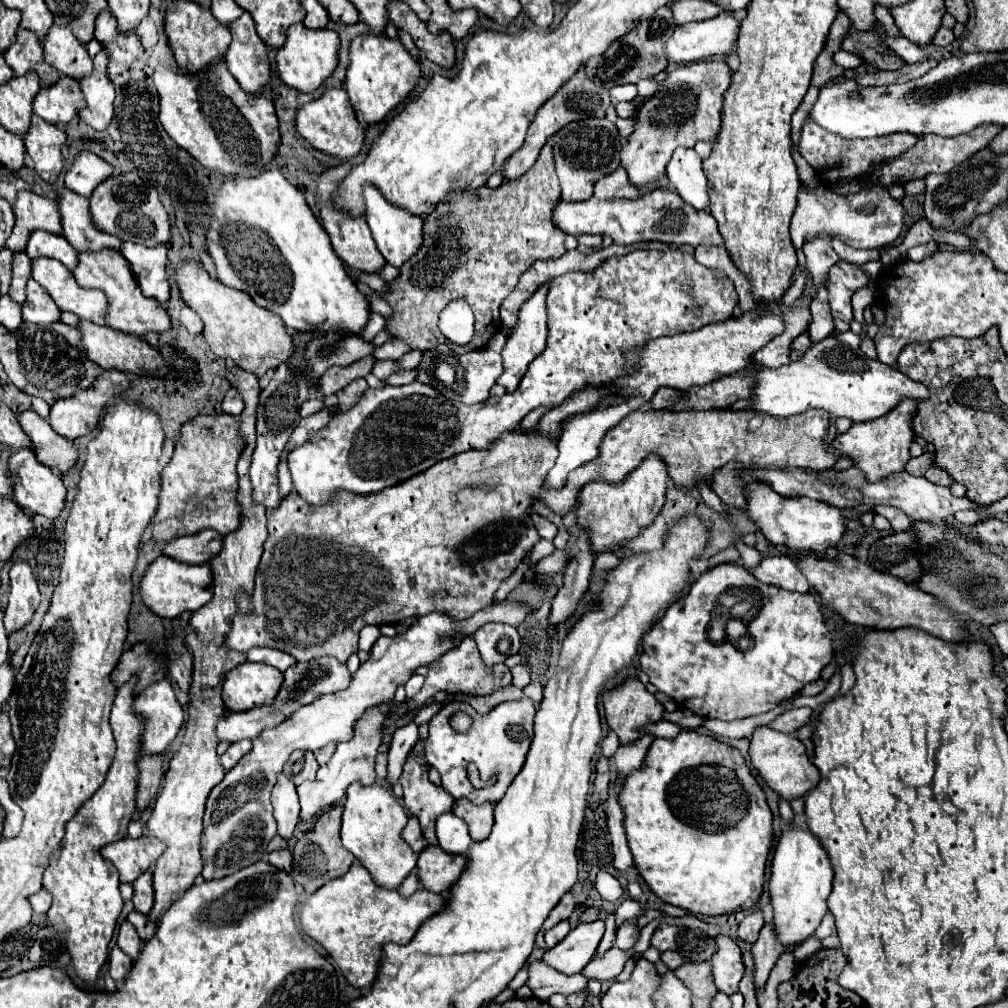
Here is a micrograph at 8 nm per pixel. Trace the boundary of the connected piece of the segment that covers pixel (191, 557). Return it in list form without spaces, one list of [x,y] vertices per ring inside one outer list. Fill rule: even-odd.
[[[202,530],[170,540],[164,548],[164,554],[186,564],[206,564],[214,558],[214,554],[220,554],[220,550],[222,536],[216,534],[216,530]]]

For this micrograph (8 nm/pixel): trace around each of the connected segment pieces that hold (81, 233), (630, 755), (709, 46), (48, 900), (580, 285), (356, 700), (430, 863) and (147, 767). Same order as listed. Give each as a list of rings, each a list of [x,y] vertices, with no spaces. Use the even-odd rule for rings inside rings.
[[[74,192],[60,194],[60,214],[62,214],[62,236],[78,252],[98,252],[104,248],[120,250],[120,238],[104,234],[92,226],[92,216],[88,214],[88,198]]]
[[[644,736],[644,738],[638,738],[636,742],[632,742],[632,746],[620,746],[614,754],[618,774],[622,774],[626,778],[630,772],[638,770],[642,766],[642,760],[644,760],[652,740],[654,740],[652,736]]]
[[[720,12],[716,18],[678,26],[676,32],[672,34],[672,38],[666,42],[666,54],[668,54],[670,62],[696,62],[696,60],[704,60],[710,56],[724,56],[726,58],[736,48],[738,28],[740,28],[740,20],[734,16],[734,12],[732,14]]]
[[[42,888],[42,890],[38,890],[36,894],[30,896],[30,904],[32,904],[32,908],[34,908],[36,914],[46,914],[48,908],[50,908],[50,904],[52,904],[52,896],[48,894],[48,890]]]
[[[634,250],[620,258],[608,258],[604,266],[592,272],[566,272],[552,280],[548,288],[548,342],[546,350],[536,356],[524,374],[522,382],[512,394],[502,398],[490,398],[482,404],[464,406],[444,398],[438,390],[422,382],[406,386],[386,386],[372,390],[360,398],[360,402],[346,414],[336,414],[326,428],[316,432],[308,442],[294,448],[288,456],[288,468],[294,480],[294,490],[310,504],[326,504],[334,492],[348,490],[354,494],[372,494],[390,488],[414,474],[424,472],[436,462],[450,458],[466,450],[488,448],[502,432],[512,432],[520,426],[522,418],[536,406],[558,408],[574,390],[586,386],[610,384],[616,374],[628,374],[632,366],[624,362],[626,352],[642,348],[648,340],[660,336],[672,336],[680,332],[698,330],[706,324],[714,324],[732,316],[738,302],[732,280],[716,270],[710,270],[694,260],[692,254],[680,250]]]
[[[438,612],[420,616],[414,620],[412,628],[394,638],[380,636],[374,644],[368,662],[360,664],[352,682],[346,690],[320,696],[316,702],[302,706],[290,720],[282,722],[276,728],[264,730],[258,738],[252,740],[252,752],[244,756],[224,780],[212,788],[206,812],[204,812],[204,832],[202,832],[202,876],[204,880],[224,878],[234,874],[266,856],[268,842],[276,836],[276,820],[272,816],[270,790],[276,784],[276,776],[282,772],[284,762],[294,750],[316,750],[328,742],[342,742],[352,736],[354,722],[370,708],[382,702],[392,702],[394,692],[410,676],[412,668],[428,666],[432,660],[440,658],[448,650],[460,644],[460,636],[454,630],[456,620]],[[448,636],[456,636],[454,642]]]
[[[426,846],[418,856],[418,880],[422,888],[436,894],[444,894],[456,878],[460,878],[466,866],[464,856],[454,856],[444,852],[440,846]]]
[[[168,752],[156,754],[156,758],[140,758],[140,762],[138,762],[138,768],[140,768],[140,780],[138,780],[138,812],[136,812],[134,820],[140,818],[142,810],[158,794],[158,788],[162,786],[162,778],[164,778],[166,756],[168,756]]]

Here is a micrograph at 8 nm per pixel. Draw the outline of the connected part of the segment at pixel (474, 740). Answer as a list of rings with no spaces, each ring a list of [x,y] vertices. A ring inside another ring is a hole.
[[[522,698],[516,702],[504,702],[484,716],[476,714],[476,710],[466,702],[446,704],[428,722],[428,738],[426,738],[426,746],[424,746],[424,758],[432,768],[436,768],[440,772],[442,788],[448,790],[448,794],[452,794],[454,800],[468,798],[476,804],[484,804],[484,802],[496,804],[504,796],[504,792],[510,786],[510,782],[514,780],[514,776],[524,766],[524,758],[528,754],[532,734],[534,734],[532,732],[534,714],[536,714],[536,706],[530,698]],[[456,712],[466,712],[468,716],[472,716],[472,728],[466,734],[460,734],[450,726],[450,716],[454,716]],[[468,762],[474,762],[478,766],[480,780],[488,780],[492,774],[498,774],[498,782],[494,786],[474,788],[466,776]]]

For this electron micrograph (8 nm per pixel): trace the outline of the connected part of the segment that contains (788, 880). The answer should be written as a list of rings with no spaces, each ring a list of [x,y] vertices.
[[[788,826],[786,832],[782,834],[776,846],[770,870],[772,870],[772,876],[770,876],[768,888],[770,888],[770,900],[772,900],[770,904],[774,908],[772,926],[784,950],[792,952],[804,940],[814,936],[824,914],[828,912],[826,898],[832,890],[834,872],[822,844],[808,830],[800,830],[796,826]]]

